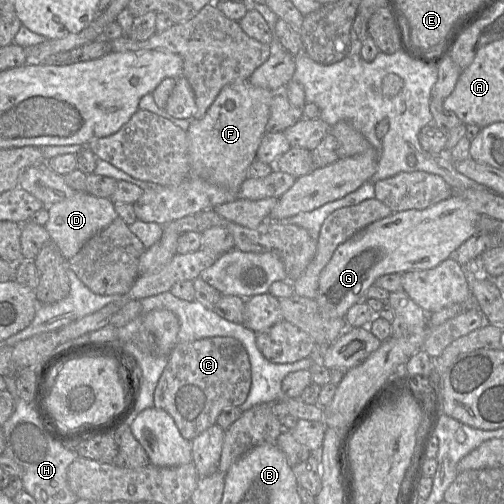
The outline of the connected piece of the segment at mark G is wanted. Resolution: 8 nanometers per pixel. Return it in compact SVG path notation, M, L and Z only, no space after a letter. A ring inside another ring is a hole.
M452 195L426 209L396 212L371 223L340 244L321 272L315 298L321 315L345 317L353 305L367 299L368 289L383 275L438 266L477 233L479 216L465 200Z

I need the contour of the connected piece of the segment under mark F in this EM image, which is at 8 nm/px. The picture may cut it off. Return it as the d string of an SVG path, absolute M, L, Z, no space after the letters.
M248 80L224 86L200 119L191 119L188 134L188 177L177 186L153 186L133 204L138 220L162 226L199 211L235 201L248 168L266 133L270 104L276 92L252 85Z

